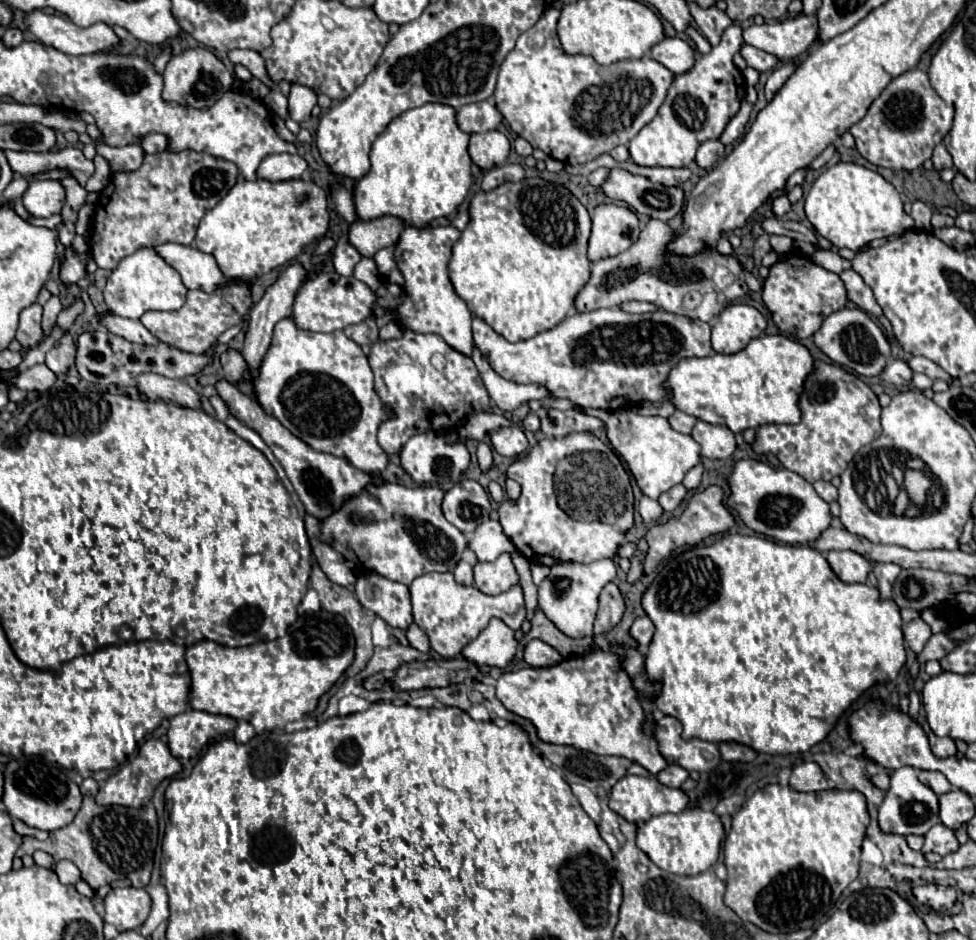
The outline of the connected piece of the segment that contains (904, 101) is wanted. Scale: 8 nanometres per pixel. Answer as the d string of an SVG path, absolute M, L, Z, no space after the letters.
M913 68L897 78L881 92L881 96L869 106L863 120L851 126L855 148L863 158L875 166L891 170L915 170L927 158L933 148L945 138L953 122L953 106L945 104L931 88L925 72Z

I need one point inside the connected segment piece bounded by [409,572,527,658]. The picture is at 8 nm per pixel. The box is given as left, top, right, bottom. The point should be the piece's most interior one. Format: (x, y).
(450, 614)

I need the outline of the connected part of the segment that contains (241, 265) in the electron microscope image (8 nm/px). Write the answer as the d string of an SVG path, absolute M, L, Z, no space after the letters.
M239 180L229 194L211 208L197 228L195 244L213 254L221 272L231 278L255 278L297 258L305 246L321 240L329 230L327 194L309 180Z

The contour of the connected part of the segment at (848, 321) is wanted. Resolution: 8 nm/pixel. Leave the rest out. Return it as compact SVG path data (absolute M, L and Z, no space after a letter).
M843 308L839 312L833 312L831 316L825 318L821 328L813 334L815 346L819 346L833 362L861 374L861 376L877 376L885 368L889 356L891 356L891 346L883 334L883 330L875 324L875 320L859 310L859 308Z

